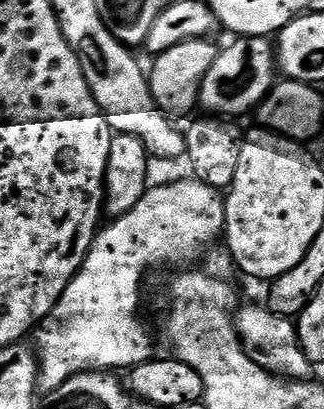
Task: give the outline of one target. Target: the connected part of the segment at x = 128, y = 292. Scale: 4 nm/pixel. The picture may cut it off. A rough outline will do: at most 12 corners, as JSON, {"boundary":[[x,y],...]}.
{"boundary":[[199,180],[154,184],[98,232],[35,333],[39,385],[154,356],[145,272],[225,227]]}

